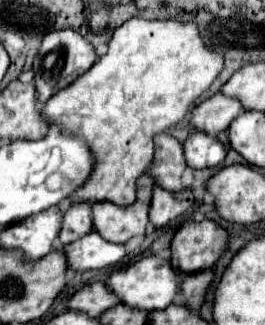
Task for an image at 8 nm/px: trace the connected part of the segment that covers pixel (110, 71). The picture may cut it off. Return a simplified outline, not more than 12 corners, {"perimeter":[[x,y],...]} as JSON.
{"perimeter":[[130,18],[42,110],[92,148],[74,196],[136,202],[154,136],[222,70],[194,22]]}

